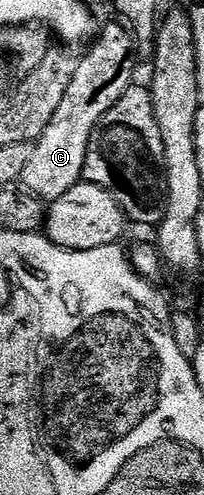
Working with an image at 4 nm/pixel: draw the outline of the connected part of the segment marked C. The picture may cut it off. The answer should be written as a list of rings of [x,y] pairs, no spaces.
[[[129,29],[106,30],[93,39],[90,51],[81,55],[72,80],[68,80],[68,92],[64,92],[64,100],[56,108],[56,114],[38,141],[33,143],[28,162],[20,177],[20,186],[25,193],[42,199],[43,203],[55,202],[64,192],[77,186],[82,181],[84,160],[88,152],[88,144],[96,124],[124,96],[124,92],[132,85],[130,78],[130,53],[135,53],[136,43]]]

